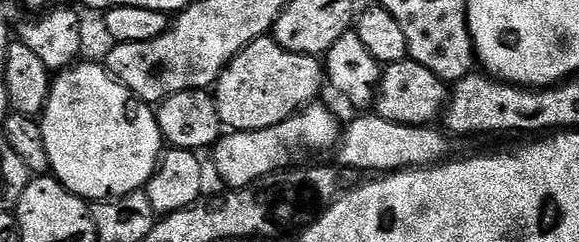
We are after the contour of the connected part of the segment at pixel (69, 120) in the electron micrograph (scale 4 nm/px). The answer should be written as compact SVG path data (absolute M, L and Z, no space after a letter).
M75 63L69 69L61 70L51 80L48 103L40 124L44 147L48 151L50 173L68 191L87 203L110 201L114 197L145 190L164 152L155 110L134 96L127 85L121 85L109 69L98 63Z

